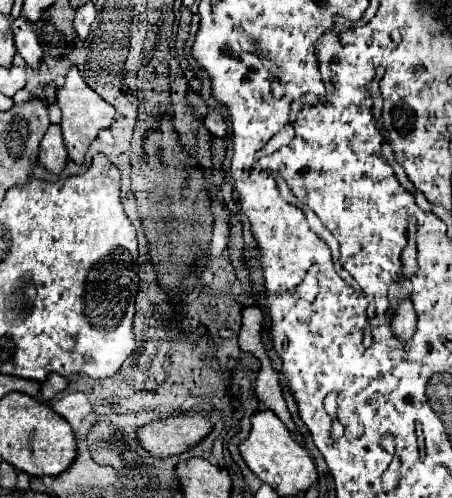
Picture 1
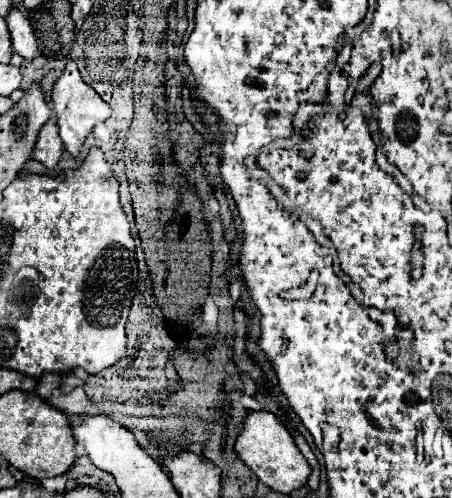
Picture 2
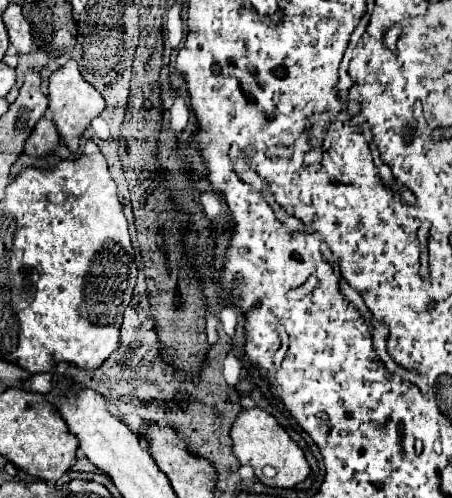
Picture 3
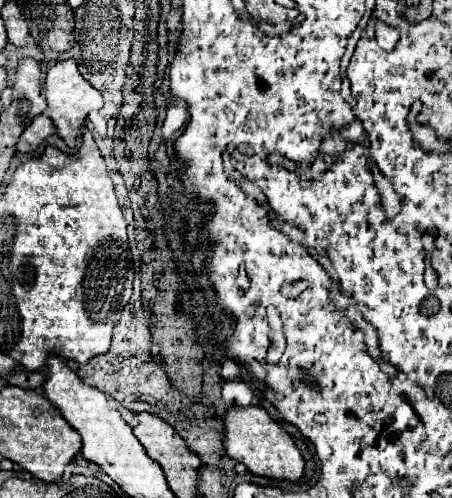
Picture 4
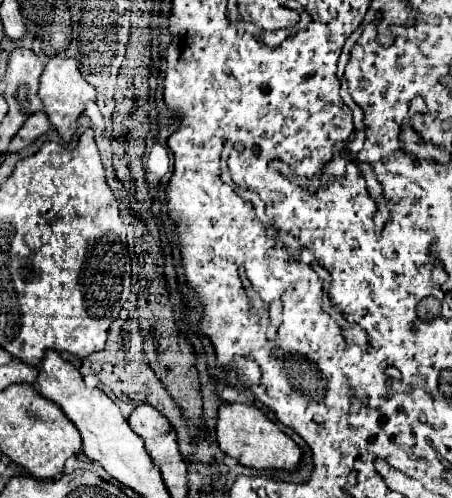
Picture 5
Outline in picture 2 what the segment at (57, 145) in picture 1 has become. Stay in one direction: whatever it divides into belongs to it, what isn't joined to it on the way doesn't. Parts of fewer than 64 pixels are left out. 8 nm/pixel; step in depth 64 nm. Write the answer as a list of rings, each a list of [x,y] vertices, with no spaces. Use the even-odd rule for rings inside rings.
[[[48,120],[38,136],[36,142],[36,150],[34,150],[34,160],[42,162],[46,168],[56,168],[56,164],[60,162],[64,144],[58,136],[58,128],[56,128],[56,120]]]

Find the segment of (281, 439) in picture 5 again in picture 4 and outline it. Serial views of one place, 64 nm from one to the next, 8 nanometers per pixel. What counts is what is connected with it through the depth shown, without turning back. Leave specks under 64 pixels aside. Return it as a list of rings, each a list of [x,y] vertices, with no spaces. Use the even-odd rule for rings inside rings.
[[[260,406],[232,408],[224,418],[224,426],[226,426],[224,448],[228,456],[242,462],[252,474],[288,482],[298,482],[302,478],[306,464],[302,452],[296,448],[292,438],[270,418],[270,414],[264,408]]]

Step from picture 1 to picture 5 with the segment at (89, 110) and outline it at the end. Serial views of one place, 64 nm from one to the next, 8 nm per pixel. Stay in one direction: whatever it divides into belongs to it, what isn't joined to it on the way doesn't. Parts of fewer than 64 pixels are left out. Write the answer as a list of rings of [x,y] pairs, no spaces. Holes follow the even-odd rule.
[[[54,56],[46,62],[42,78],[40,78],[40,98],[44,102],[44,114],[50,118],[50,122],[54,124],[54,128],[58,130],[58,134],[62,136],[64,142],[70,142],[74,132],[76,132],[76,120],[78,116],[84,112],[86,104],[92,100],[96,100],[96,90],[92,84],[88,84],[74,58],[64,58],[64,56]]]

